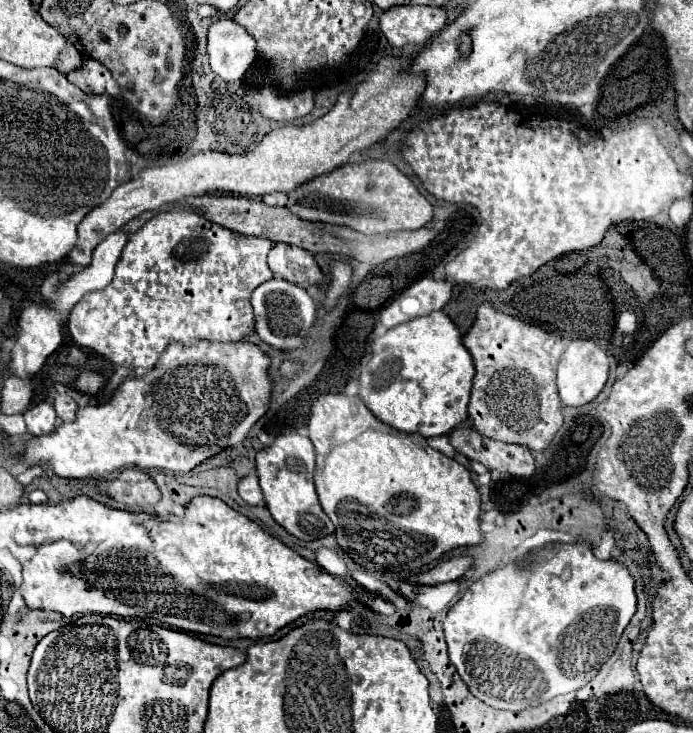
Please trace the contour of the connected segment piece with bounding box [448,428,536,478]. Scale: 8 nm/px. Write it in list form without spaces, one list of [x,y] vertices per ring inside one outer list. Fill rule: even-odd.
[[[456,428],[448,434],[452,448],[464,454],[468,460],[482,462],[488,470],[508,472],[516,478],[528,478],[534,474],[536,464],[526,446],[504,444],[482,436],[476,428]]]

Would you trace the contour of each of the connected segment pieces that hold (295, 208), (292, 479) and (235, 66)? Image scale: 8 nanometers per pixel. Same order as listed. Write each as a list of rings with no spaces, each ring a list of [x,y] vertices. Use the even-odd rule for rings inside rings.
[[[386,160],[344,164],[330,174],[322,174],[290,192],[286,208],[304,220],[350,226],[362,234],[418,230],[432,220],[432,204],[404,172]]]
[[[282,434],[272,446],[256,454],[256,470],[260,478],[260,488],[264,492],[266,506],[274,520],[284,526],[292,536],[300,540],[318,540],[334,532],[334,524],[318,502],[314,492],[314,466],[316,466],[314,446],[306,436]]]
[[[218,18],[208,26],[208,56],[212,70],[226,82],[238,82],[254,62],[254,38],[232,18]]]

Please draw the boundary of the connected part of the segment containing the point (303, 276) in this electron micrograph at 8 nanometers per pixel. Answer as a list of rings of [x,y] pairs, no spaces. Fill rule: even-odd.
[[[276,242],[268,254],[268,266],[276,278],[284,278],[302,288],[318,286],[324,280],[314,256],[304,248]]]

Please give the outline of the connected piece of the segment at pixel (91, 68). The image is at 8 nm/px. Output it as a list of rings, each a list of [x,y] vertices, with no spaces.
[[[82,58],[82,66],[66,74],[70,82],[74,82],[78,88],[82,88],[86,94],[108,94],[118,96],[118,84],[110,76],[110,70],[92,58]]]

